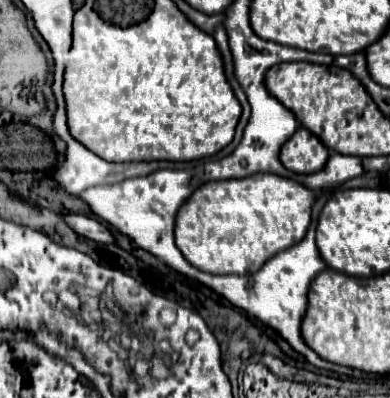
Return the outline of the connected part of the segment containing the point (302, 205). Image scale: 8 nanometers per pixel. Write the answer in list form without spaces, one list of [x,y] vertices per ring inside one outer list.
[[[274,173],[206,181],[194,189],[194,195],[184,201],[176,215],[176,247],[200,271],[252,275],[278,251],[304,239],[312,203],[314,193],[310,189]]]

